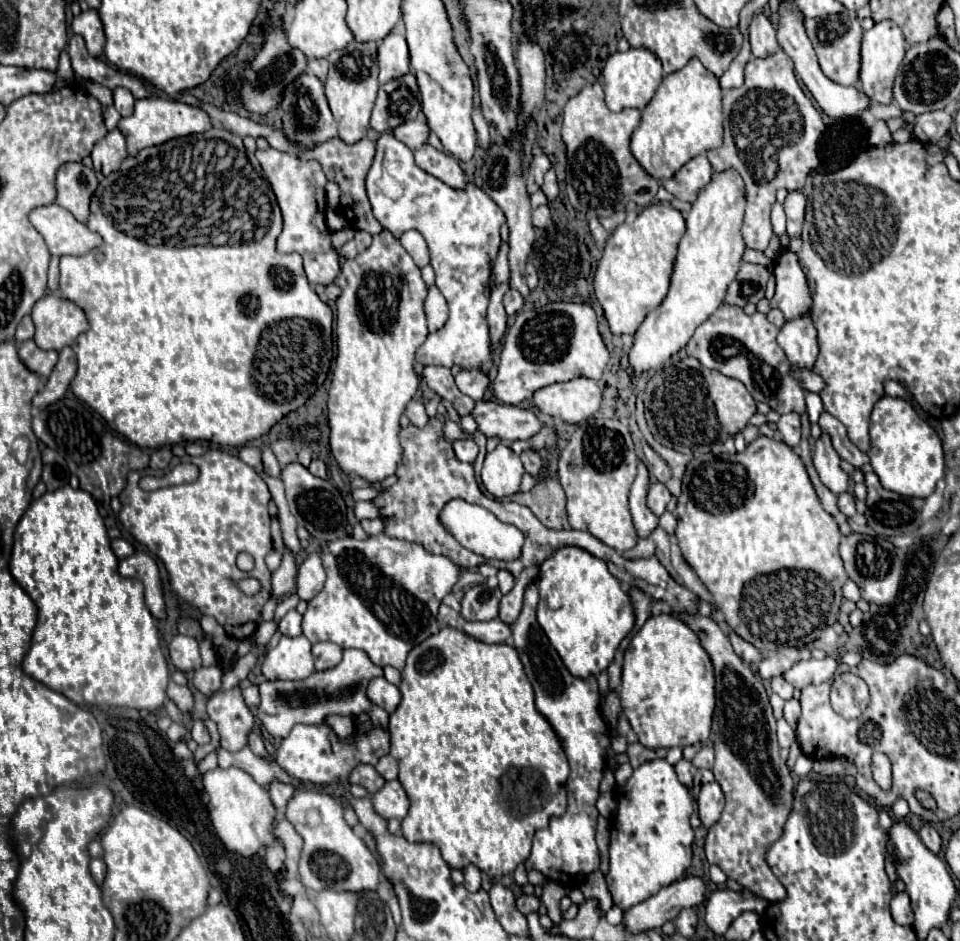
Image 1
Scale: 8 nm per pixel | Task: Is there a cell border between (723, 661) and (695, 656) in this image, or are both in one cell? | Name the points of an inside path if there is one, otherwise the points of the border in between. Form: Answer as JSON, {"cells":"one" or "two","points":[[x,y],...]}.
{"cells":"two","points":[[678,616],[696,632],[696,635],[700,638],[701,646],[708,652],[709,658],[713,663],[716,706],[713,714],[710,740]]}

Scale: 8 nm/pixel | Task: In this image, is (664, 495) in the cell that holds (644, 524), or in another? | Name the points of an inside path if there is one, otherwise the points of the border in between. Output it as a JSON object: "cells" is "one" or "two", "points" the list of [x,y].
{"cells":"two","points":[[653,480],[648,489],[647,504],[648,507],[652,510],[652,513],[654,513],[654,515],[659,516]]}

